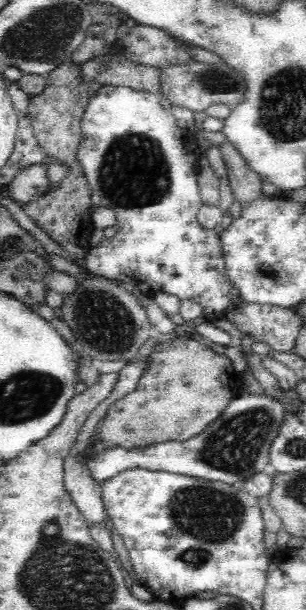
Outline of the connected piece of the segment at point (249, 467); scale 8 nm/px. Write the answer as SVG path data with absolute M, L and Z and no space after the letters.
M241 390L224 412L202 432L188 442L156 444L146 449L125 450L112 448L100 454L91 455L87 467L100 484L112 476L132 468L144 468L152 472L172 472L241 487L247 479L269 468L269 450L277 428L286 413L279 400L266 395Z

